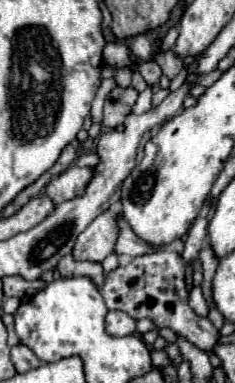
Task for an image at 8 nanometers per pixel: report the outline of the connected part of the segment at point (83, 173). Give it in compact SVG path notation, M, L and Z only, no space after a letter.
M70 165L62 175L58 175L56 179L52 179L48 183L46 193L56 205L64 203L68 199L74 199L74 197L82 195L82 191L86 189L86 183L90 183L92 177L94 177L94 169L92 167Z

